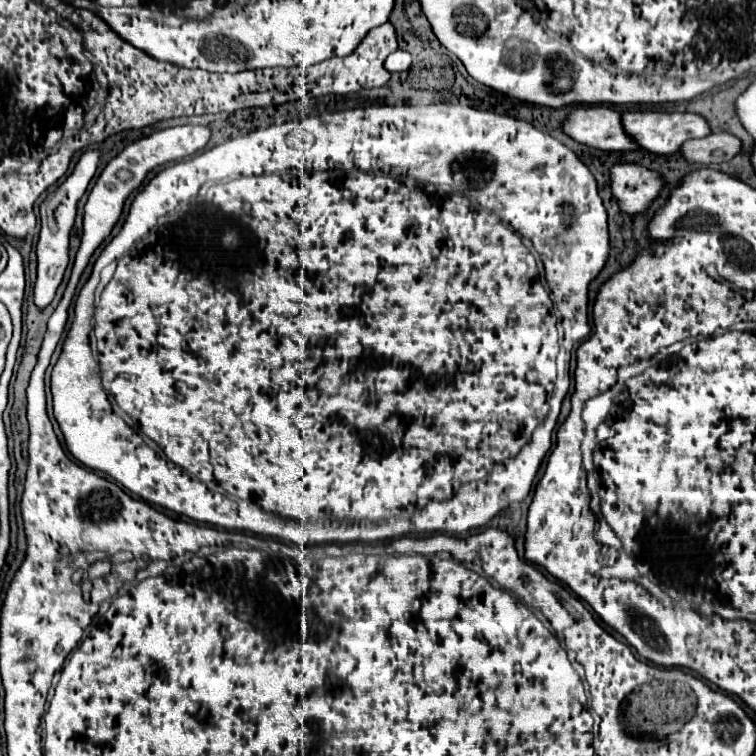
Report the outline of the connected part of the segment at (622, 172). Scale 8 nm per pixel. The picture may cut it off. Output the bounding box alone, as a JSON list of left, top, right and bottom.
[611,164,663,214]

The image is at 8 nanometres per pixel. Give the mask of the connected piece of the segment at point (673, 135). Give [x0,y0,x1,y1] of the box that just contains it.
[621,109,711,156]

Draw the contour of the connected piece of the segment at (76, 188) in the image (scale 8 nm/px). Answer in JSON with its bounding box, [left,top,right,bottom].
[33,150,99,310]

